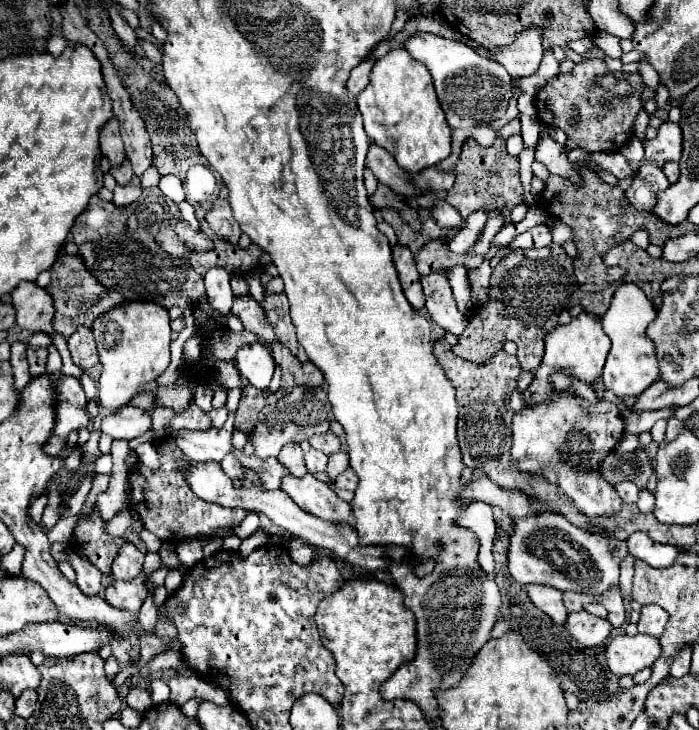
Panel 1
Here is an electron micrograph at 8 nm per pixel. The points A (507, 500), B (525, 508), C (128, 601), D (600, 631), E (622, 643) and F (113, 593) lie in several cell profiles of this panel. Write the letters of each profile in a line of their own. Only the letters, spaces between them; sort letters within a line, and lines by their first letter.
A B
C F
D
E

